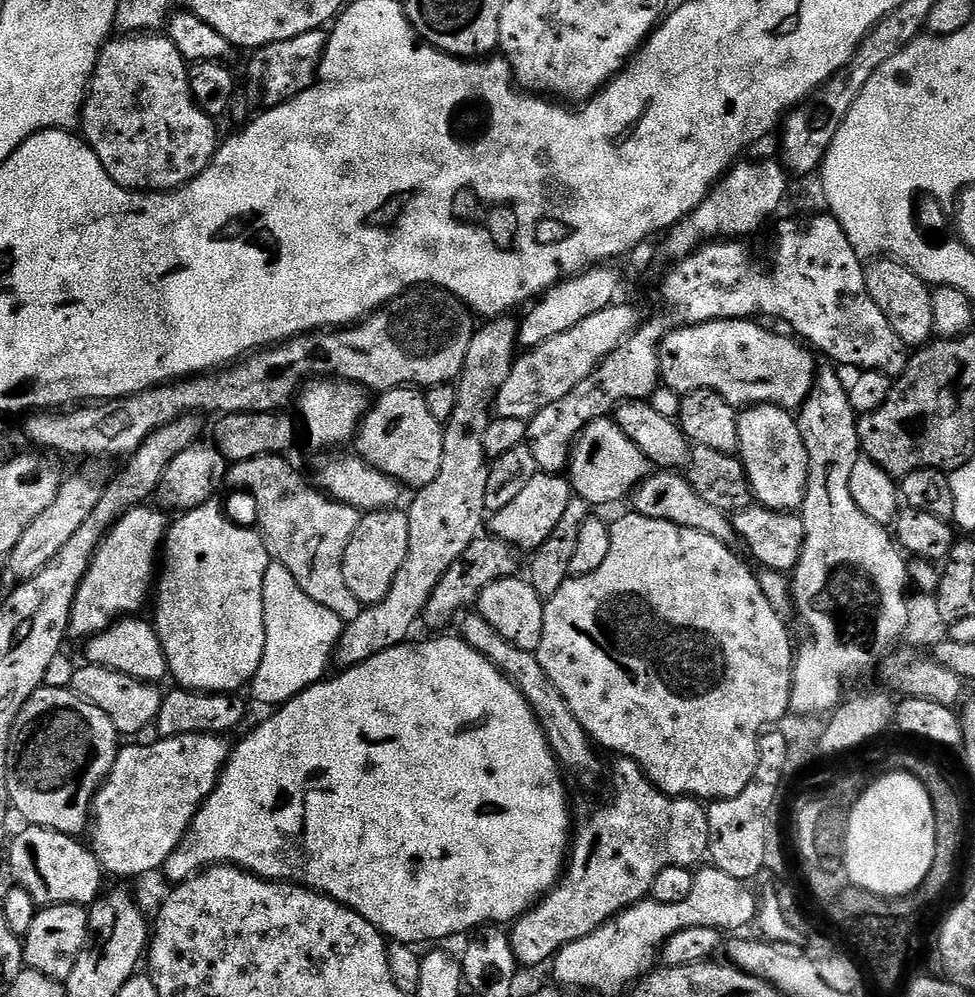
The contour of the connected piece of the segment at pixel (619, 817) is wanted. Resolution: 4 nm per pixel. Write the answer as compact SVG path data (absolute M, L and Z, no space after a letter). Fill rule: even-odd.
M633 760L615 761L612 772L612 797L600 804L589 816L575 821L574 843L566 860L562 879L547 896L532 905L511 929L510 939L517 961L528 968L544 964L578 938L597 932L611 916L625 912L631 904L645 899L654 886L654 878L670 866L695 869L705 863L710 842L707 807L691 796L668 796L648 781L644 771Z

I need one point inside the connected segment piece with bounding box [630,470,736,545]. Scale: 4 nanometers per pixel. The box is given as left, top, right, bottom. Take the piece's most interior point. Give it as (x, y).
(663, 494)

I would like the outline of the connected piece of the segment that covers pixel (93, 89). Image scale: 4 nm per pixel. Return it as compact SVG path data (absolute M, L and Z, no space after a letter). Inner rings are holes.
M124 34L119 38L121 40L109 39L96 58L96 69L94 69L89 79L88 89L82 103L82 111L78 117L79 127L84 127L83 139L88 147L92 149L92 153L98 158L98 162L106 170L106 174L118 186L138 192L170 192L173 188L181 188L183 184L189 184L195 176L200 176L202 170L206 170L206 166L216 154L218 139L216 140L216 128L212 125L215 124L213 117L201 112L193 103L192 96L188 93L189 65L182 58L182 54L178 54L174 42L168 39L167 35Z

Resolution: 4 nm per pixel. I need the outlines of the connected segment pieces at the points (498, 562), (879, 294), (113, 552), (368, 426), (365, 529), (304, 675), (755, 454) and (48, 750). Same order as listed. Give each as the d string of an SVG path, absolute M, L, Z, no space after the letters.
M491 534L481 535L474 542L470 542L470 546L454 562L454 566L450 566L450 570L442 574L438 586L434 586L434 594L430 594L430 602L424 607L423 623L425 625L428 623L432 628L440 628L436 630L447 629L444 627L452 619L455 621L461 613L475 605L476 599L486 586L517 575L516 556L518 556L517 549L505 543L504 540L497 540Z
M876 258L865 267L864 277L870 298L878 302L878 310L886 314L886 322L894 326L894 334L898 334L905 346L915 350L924 347L933 339L930 288L922 278L918 278L918 274L894 259Z
M152 506L130 509L100 539L72 602L72 613L68 618L69 637L77 636L80 642L87 641L89 636L106 631L117 620L139 613L136 611L143 606L148 587L151 584L153 587L158 553L170 527L169 521L164 521L163 511L148 507Z
M395 388L389 392L379 393L375 397L376 405L365 411L360 421L360 431L354 437L355 451L368 467L378 470L383 476L389 476L397 485L409 484L412 490L425 488L438 474L442 466L442 442L444 441L444 425L439 424L430 414L423 395L415 388Z
M404 510L396 511L364 512L354 534L350 534L350 542L346 546L344 557L340 559L346 590L350 590L353 598L362 606L382 602L382 598L390 594L390 586L394 586L398 570L402 570L402 562L406 562L410 542L408 513Z
M273 563L266 570L262 586L264 611L264 653L250 681L252 696L260 704L279 706L293 700L302 690L325 679L328 660L333 659L336 643L340 641L342 621L326 606L318 606L300 589L298 582L281 564Z
M776 404L745 407L738 415L738 442L738 459L744 467L755 503L761 508L772 508L775 512L795 513L804 503L804 488L808 485L808 455L797 417L789 409L779 408Z
M39 688L26 702L26 706L22 706L10 734L6 758L6 786L11 807L15 811L17 808L21 818L28 820L24 822L29 825L79 837L80 831L89 827L92 799L103 786L116 760L116 740L118 741L116 728L110 718L102 714L102 710L90 706L68 688Z

